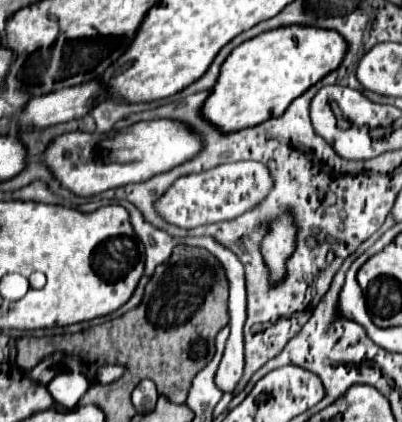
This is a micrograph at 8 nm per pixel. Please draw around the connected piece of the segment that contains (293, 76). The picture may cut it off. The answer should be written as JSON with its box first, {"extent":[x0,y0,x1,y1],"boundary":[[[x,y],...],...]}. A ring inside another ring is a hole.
{"extent":[202,24,348,132],"boundary":[[[300,24],[268,30],[232,50],[222,64],[222,72],[202,114],[226,132],[256,126],[272,116],[282,116],[298,96],[326,74],[334,72],[342,64],[346,52],[348,42],[336,30]]]}

